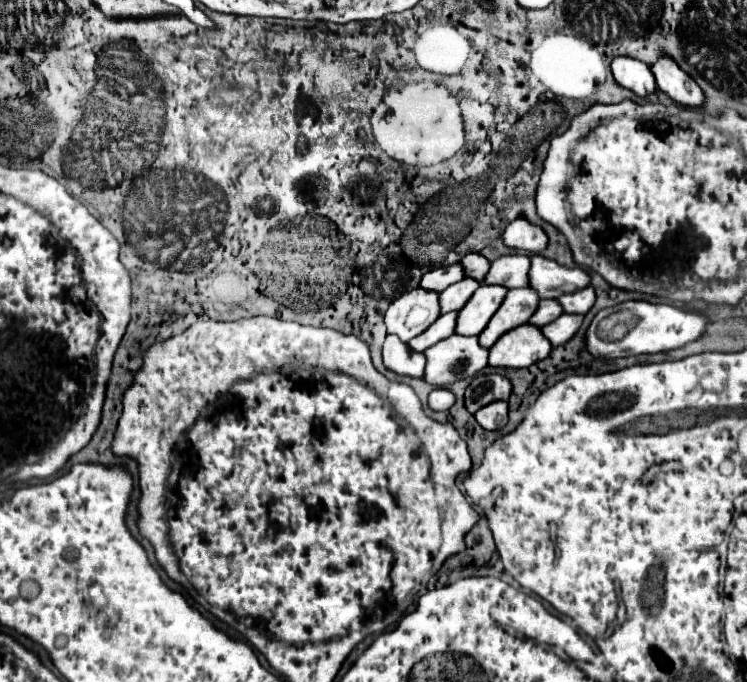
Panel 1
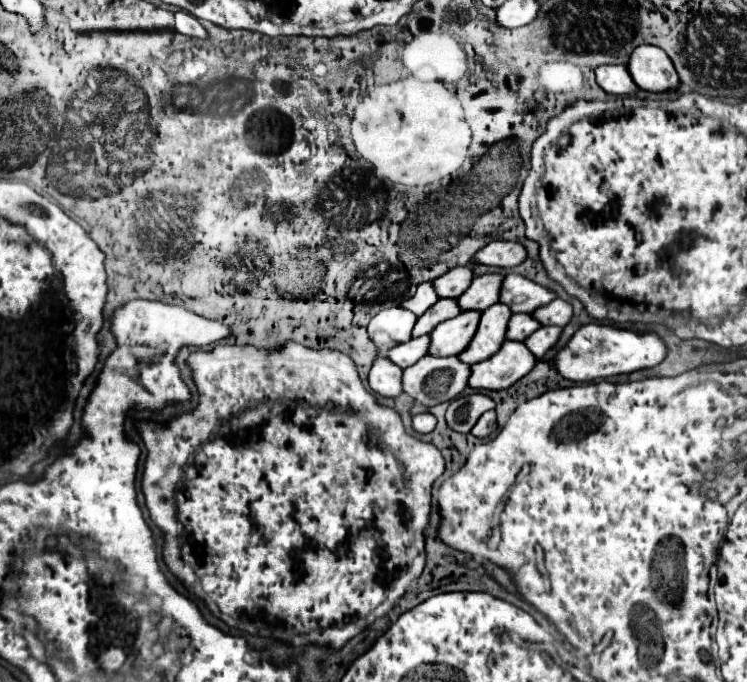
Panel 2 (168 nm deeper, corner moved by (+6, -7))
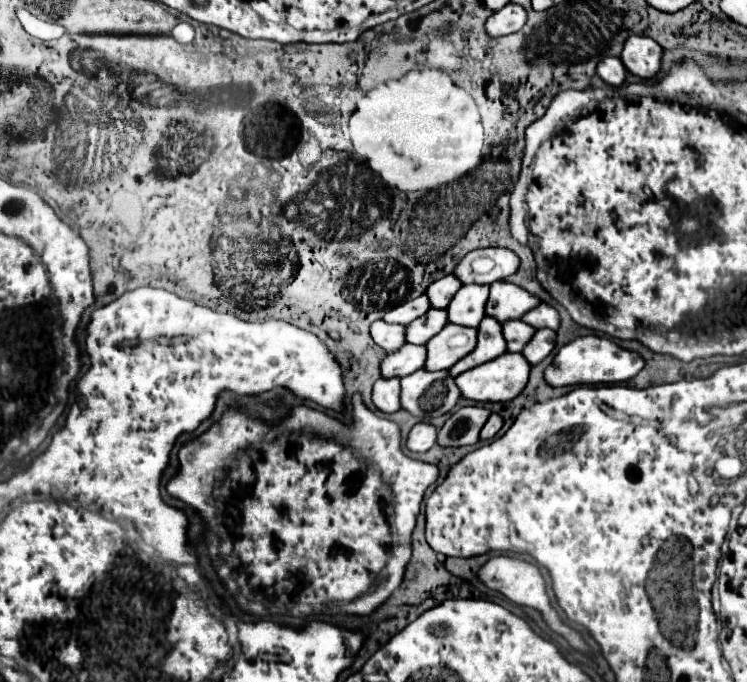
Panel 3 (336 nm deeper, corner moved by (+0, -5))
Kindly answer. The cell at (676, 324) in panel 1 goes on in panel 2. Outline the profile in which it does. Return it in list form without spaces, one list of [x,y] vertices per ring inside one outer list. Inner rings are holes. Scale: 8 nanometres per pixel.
[[[588,323],[582,325],[566,343],[566,347],[556,355],[556,369],[566,379],[592,381],[608,375],[632,373],[638,369],[654,367],[662,363],[666,355],[668,355],[666,341],[654,331],[638,333],[638,331],[620,329],[606,323]]]

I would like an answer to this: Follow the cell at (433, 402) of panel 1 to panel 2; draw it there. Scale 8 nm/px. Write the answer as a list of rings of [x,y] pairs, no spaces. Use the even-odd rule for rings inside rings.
[[[418,413],[412,419],[412,427],[416,433],[430,433],[436,427],[436,417],[432,413]]]

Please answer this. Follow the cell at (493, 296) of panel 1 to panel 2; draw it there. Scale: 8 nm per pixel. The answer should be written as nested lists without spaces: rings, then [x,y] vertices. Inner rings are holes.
[[[462,311],[460,315],[440,323],[432,331],[430,355],[434,357],[460,355],[472,341],[480,323],[480,315],[482,315],[480,311]]]

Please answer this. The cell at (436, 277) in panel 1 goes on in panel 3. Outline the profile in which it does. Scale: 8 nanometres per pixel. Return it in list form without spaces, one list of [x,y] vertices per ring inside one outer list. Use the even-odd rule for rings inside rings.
[[[420,295],[418,299],[406,301],[406,303],[394,307],[394,309],[390,309],[390,311],[384,315],[384,321],[386,321],[386,323],[396,323],[396,325],[408,325],[408,323],[412,323],[414,319],[426,315],[428,309],[430,309],[428,297],[426,297],[426,295]]]

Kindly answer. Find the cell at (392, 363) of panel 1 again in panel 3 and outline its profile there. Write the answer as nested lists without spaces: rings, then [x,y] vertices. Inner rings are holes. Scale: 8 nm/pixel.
[[[378,379],[374,383],[372,403],[382,413],[396,413],[400,409],[400,379]]]

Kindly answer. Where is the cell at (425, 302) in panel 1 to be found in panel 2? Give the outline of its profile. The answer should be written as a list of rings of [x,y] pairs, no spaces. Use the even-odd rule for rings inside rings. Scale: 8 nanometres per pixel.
[[[404,307],[382,309],[376,317],[372,317],[368,335],[380,353],[388,353],[392,347],[412,339],[412,327],[416,325],[416,319],[418,317],[412,315],[412,311],[404,311]]]

